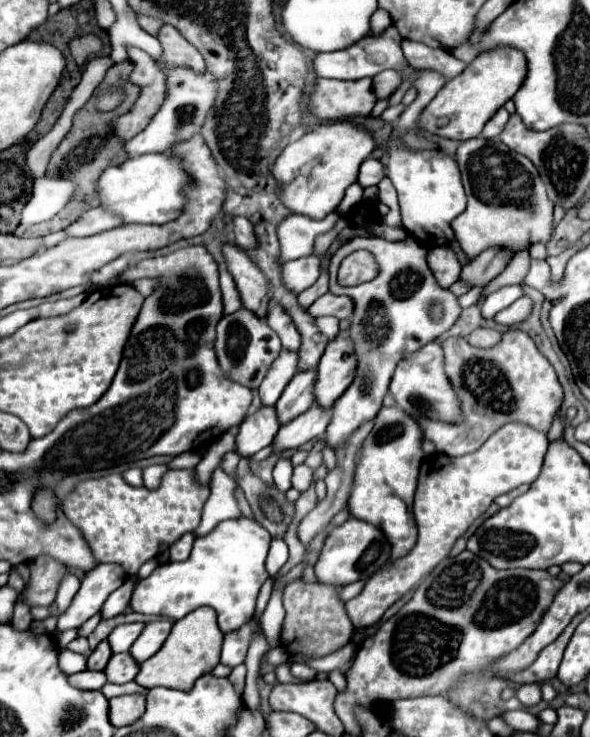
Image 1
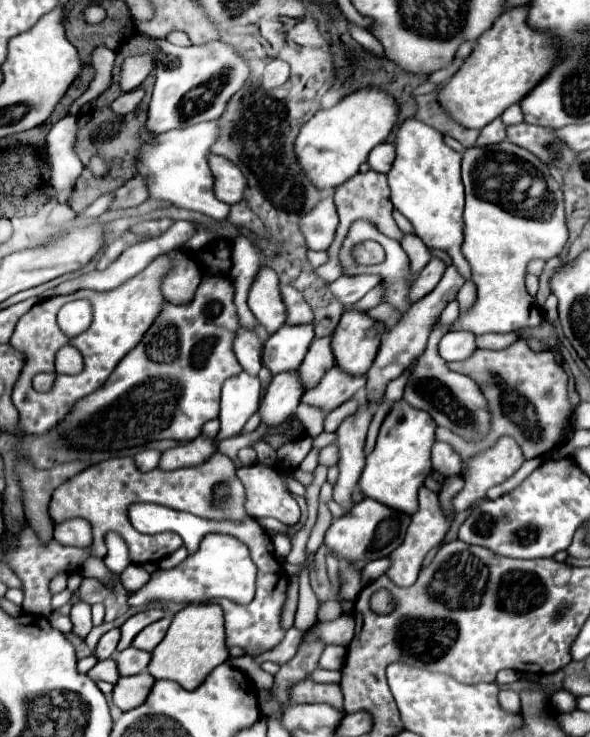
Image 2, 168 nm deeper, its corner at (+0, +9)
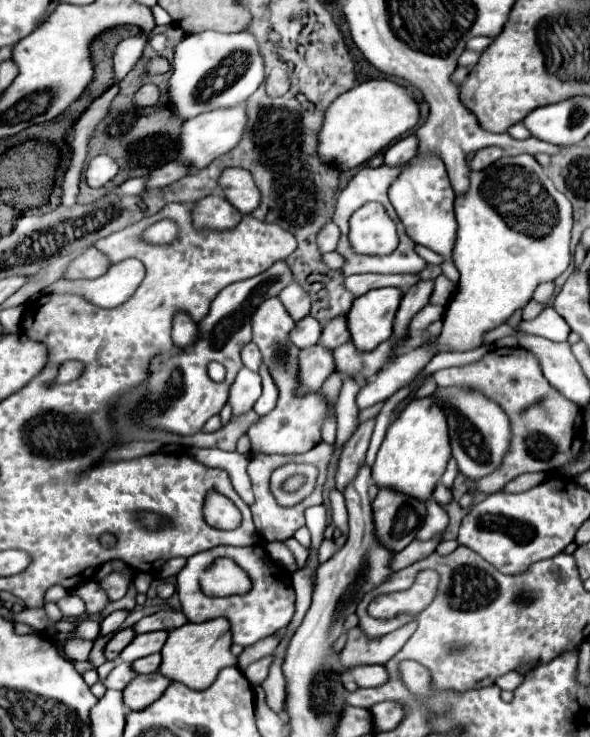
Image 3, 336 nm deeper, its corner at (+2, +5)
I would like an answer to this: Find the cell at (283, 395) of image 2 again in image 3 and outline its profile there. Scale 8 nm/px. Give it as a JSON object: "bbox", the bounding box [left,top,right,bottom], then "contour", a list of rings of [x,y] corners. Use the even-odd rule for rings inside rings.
{"bbox":[299,345,335,393],"contour":[[[313,345],[301,349],[299,353],[299,393],[309,393],[311,389],[319,389],[323,381],[335,371],[333,351],[323,345]]]}

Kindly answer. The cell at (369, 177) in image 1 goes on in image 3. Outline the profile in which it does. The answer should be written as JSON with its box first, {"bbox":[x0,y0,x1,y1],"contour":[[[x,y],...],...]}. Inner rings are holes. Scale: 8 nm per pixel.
{"bbox":[383,135,419,165],"contour":[[[407,135],[397,143],[393,143],[383,157],[387,165],[403,165],[417,155],[417,149],[419,149],[419,139],[415,135]]]}

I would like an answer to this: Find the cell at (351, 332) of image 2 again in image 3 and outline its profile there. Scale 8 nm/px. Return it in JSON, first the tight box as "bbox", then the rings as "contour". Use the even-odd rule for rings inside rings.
{"bbox":[347,287,403,351],"contour":[[[397,287],[373,289],[353,301],[347,313],[351,341],[361,351],[375,349],[393,333],[393,319],[399,309],[403,291]]]}

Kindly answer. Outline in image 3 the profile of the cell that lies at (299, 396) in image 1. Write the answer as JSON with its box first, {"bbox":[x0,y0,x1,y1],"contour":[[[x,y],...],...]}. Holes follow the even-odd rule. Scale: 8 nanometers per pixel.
{"bbox":[321,315,349,349],"contour":[[[339,315],[329,321],[329,325],[323,327],[321,333],[321,345],[327,345],[329,349],[337,349],[339,345],[349,341],[349,327],[347,327],[347,317]]]}

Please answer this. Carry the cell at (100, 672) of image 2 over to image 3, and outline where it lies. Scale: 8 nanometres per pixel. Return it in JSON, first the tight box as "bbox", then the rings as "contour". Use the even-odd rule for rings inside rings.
{"bbox":[103,663,135,689],"contour":[[[119,663],[119,665],[109,673],[109,677],[107,677],[103,683],[105,683],[107,689],[125,689],[127,683],[129,683],[133,677],[135,677],[135,673],[133,673],[131,665]]]}

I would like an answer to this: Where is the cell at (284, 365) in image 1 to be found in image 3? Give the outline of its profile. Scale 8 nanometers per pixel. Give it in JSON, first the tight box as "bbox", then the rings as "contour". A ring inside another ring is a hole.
{"bbox":[291,315,323,349],"contour":[[[307,315],[291,331],[291,341],[293,341],[293,345],[299,345],[299,349],[305,349],[305,347],[315,345],[319,341],[321,329],[323,329],[323,325],[315,317]]]}

